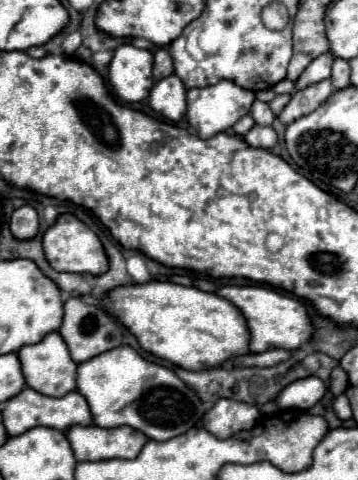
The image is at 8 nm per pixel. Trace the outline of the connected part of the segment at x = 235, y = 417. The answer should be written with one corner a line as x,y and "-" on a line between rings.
221,399
209,409
203,417
203,425
215,437
231,437
243,429
253,429
255,423
261,419
261,413
255,405

